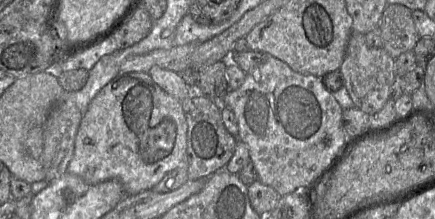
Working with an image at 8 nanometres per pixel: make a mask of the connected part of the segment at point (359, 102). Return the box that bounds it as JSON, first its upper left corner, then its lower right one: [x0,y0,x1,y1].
[338,31,395,115]

